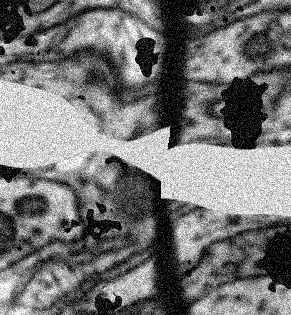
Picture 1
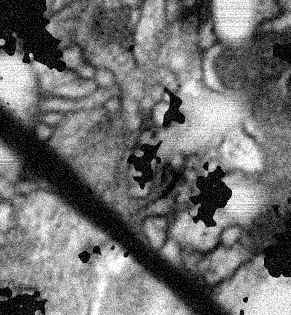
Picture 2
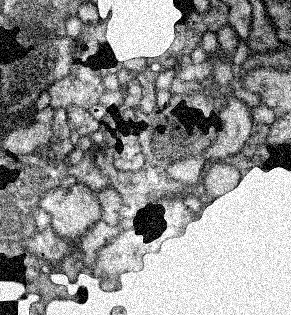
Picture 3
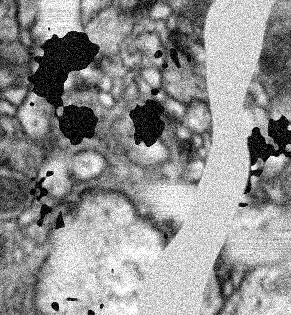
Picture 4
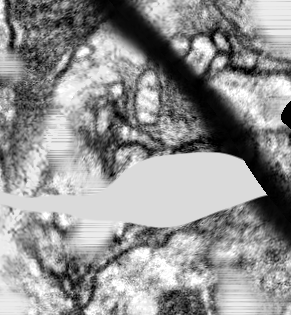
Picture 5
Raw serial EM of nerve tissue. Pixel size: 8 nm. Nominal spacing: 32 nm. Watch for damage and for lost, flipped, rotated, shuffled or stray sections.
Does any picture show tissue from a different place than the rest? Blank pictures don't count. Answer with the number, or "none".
1

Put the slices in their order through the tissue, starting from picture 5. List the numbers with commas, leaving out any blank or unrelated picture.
5, 2, 3, 4

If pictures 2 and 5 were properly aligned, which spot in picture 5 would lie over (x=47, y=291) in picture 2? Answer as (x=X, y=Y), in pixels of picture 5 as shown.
(x=276, y=303)

